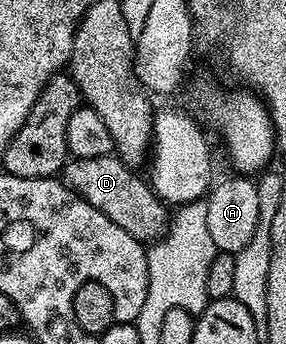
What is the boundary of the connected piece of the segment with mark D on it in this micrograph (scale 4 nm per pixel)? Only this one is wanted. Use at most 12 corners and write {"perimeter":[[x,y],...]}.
{"perimeter":[[114,153],[72,157],[61,178],[138,242],[168,204]]}

